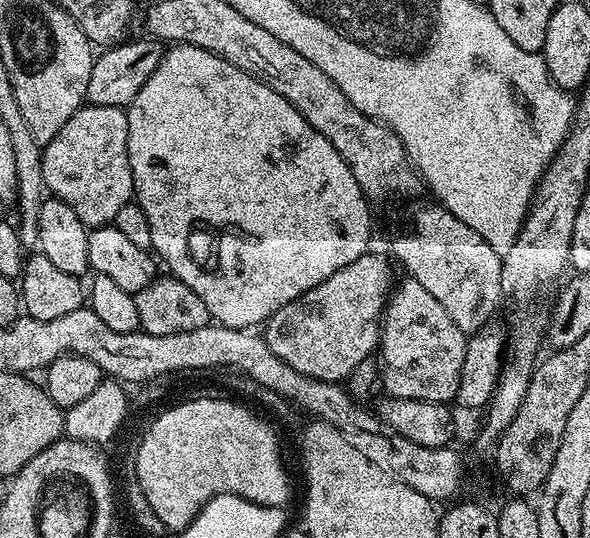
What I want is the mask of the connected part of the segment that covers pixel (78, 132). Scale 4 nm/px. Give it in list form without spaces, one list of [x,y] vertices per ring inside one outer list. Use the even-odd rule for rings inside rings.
[[[85,105],[80,107],[58,129],[58,137],[54,141],[43,144],[42,150],[42,177],[44,186],[55,198],[61,199],[78,217],[84,226],[106,227],[117,222],[120,210],[127,203],[133,202],[132,170],[130,169],[130,157],[128,156],[128,113],[125,108],[111,107],[110,105]]]

